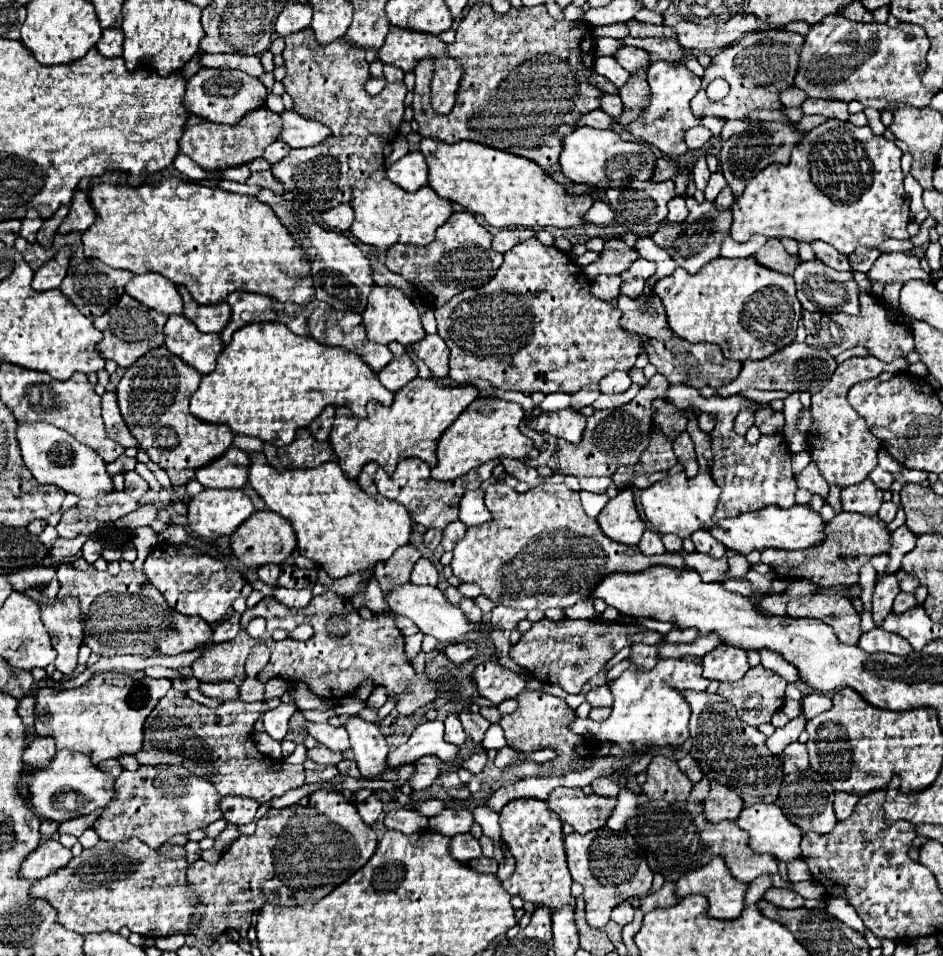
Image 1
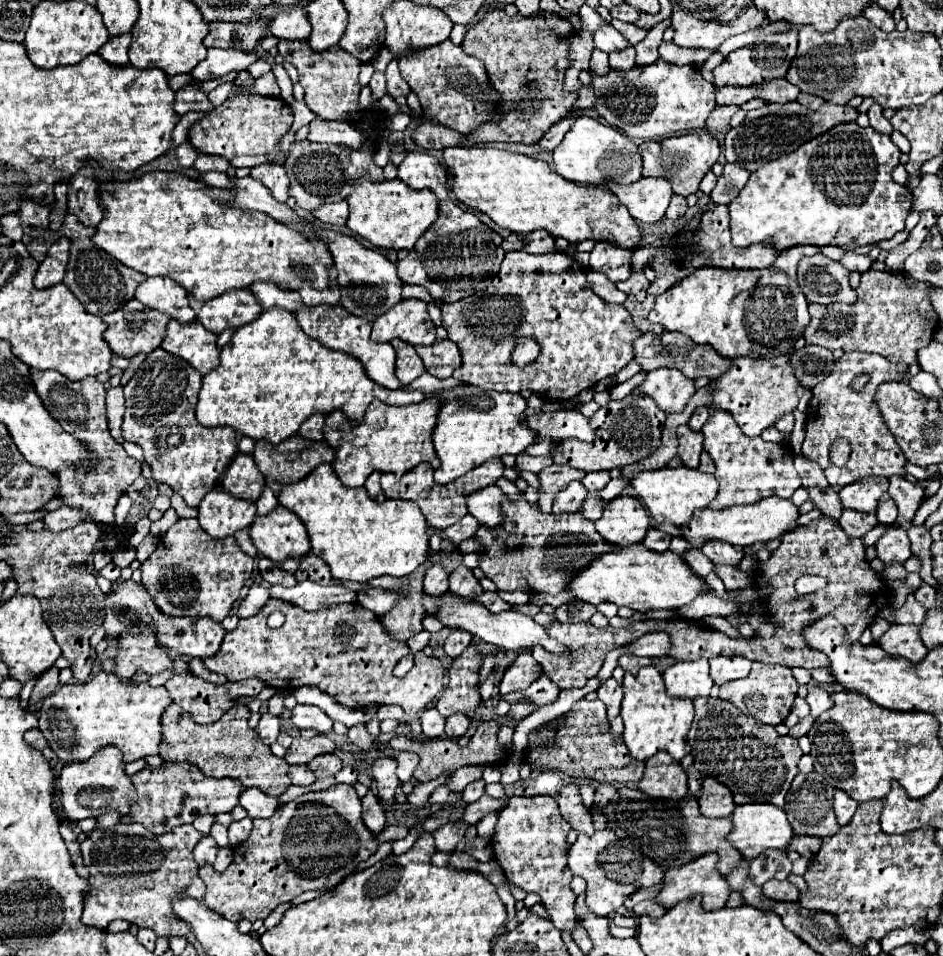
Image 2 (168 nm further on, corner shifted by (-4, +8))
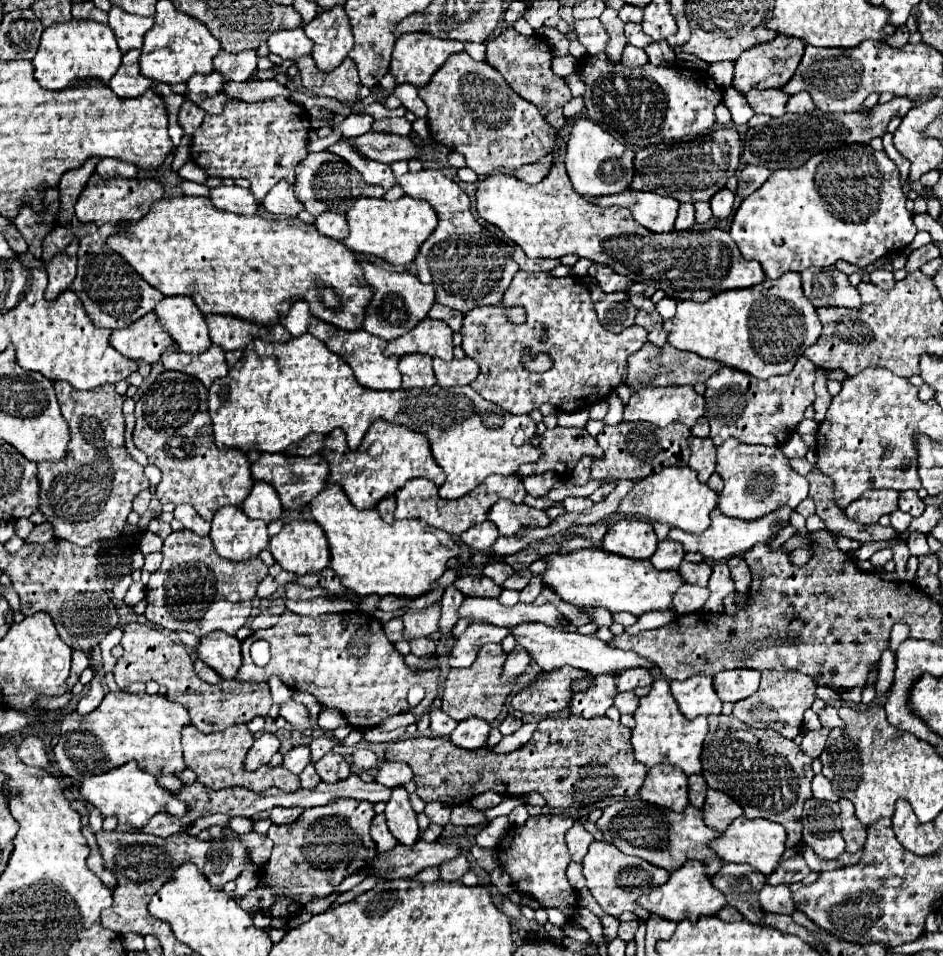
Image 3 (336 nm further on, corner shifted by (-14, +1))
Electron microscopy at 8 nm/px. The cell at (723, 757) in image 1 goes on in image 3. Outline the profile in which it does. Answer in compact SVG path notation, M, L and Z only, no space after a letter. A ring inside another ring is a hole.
M709 716L709 734L703 744L701 754L703 764L703 778L709 788L721 790L727 796L735 798L739 806L743 808L743 816L747 818L767 818L773 822L779 822L787 830L787 848L795 848L803 842L803 802L813 796L811 792L811 780L815 776L811 764L813 760L795 744L793 740L783 738L775 730L755 730L755 728L741 728L731 730L721 722L721 716Z

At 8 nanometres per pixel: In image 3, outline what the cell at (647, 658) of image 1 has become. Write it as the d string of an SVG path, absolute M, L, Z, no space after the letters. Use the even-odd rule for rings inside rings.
M635 668L635 670L627 670L623 676L617 678L617 690L619 692L631 692L637 686L651 686L651 682L653 682L651 670Z

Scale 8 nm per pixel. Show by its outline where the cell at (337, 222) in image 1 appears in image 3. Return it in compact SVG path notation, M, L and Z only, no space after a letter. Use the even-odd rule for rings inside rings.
M323 212L315 218L315 228L319 228L319 234L333 238L333 240L343 240L349 234L349 226L343 214L333 214L333 212Z

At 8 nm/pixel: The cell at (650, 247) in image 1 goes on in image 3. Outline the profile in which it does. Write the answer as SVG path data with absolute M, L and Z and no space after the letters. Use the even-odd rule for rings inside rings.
M665 298L657 304L657 314L663 318L663 320L669 320L673 314L675 314L675 306L677 306L677 300L673 298Z

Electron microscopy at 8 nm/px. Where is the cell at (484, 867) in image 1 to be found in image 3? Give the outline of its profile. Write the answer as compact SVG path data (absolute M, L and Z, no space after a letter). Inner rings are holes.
M459 856L459 858L447 860L439 866L439 878L441 880L459 880L469 868L471 868L469 860L465 856Z

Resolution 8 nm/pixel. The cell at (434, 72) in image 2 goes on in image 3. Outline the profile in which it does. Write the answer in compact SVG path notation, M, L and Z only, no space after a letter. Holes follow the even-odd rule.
M467 52L453 54L435 72L435 78L431 78L429 86L419 90L419 96L429 108L427 124L431 130L431 138L447 146L449 150L463 154L467 166L475 170L479 176L491 176L491 174L515 170L523 164L535 164L557 150L559 132L545 122L539 110L531 102L515 94L495 68L491 68L487 62L475 62Z

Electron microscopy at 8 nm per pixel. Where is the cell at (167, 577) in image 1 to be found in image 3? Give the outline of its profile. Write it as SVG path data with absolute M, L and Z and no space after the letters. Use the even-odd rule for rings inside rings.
M187 528L171 532L165 538L161 552L161 568L151 574L145 592L145 618L149 622L173 632L185 630L199 638L215 630L235 634L245 626L251 616L251 600L257 592L257 584L267 576L267 566L259 558L251 558L247 562L219 558L209 536L197 536Z

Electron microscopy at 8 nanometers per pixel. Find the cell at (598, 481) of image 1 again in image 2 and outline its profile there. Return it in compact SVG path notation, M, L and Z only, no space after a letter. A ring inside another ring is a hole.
M593 471L593 473L587 473L581 483L583 483L589 491L593 491L593 489L603 489L609 481L611 481L609 471Z

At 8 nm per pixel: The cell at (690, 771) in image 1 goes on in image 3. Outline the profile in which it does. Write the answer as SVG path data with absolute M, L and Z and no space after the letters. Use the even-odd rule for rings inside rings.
M689 776L689 804L695 808L701 808L705 802L705 792L707 792L707 784L703 776Z

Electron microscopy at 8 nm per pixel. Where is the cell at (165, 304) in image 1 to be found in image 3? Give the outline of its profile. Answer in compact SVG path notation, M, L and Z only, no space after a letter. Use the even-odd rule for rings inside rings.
M183 296L163 298L155 308L155 314L159 316L163 328L177 342L181 352L203 354L211 348L205 316L199 314L191 298L183 298Z

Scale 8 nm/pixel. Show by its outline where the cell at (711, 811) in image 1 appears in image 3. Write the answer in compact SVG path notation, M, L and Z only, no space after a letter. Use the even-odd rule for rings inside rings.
M707 790L707 798L705 798L705 804L703 804L703 818L705 818L705 824L717 832L723 832L727 830L727 826L739 818L743 814L741 806L731 800L727 794L719 792L719 790Z

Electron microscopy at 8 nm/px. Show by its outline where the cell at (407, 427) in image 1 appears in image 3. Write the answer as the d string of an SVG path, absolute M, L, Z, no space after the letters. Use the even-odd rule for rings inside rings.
M385 420L371 424L359 450L355 450L355 452L347 448L343 430L335 428L325 438L325 446L319 454L329 464L327 484L339 484L343 488L343 492L347 494L347 498L353 502L353 506L359 510L375 508L383 498L393 496L399 488L405 486L407 480L413 480L413 478L427 478L437 486L441 486L445 482L443 470L439 470L439 466L431 458L427 438L423 434L411 432L403 426L391 426Z

